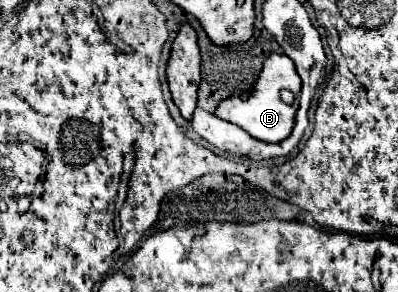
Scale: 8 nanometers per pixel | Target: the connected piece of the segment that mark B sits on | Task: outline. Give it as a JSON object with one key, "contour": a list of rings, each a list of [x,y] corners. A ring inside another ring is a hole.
{"contour":[[[273,52],[261,70],[261,76],[257,78],[257,84],[253,86],[251,92],[247,94],[239,94],[239,96],[231,96],[229,100],[221,100],[221,104],[215,108],[215,116],[241,126],[247,134],[251,134],[257,140],[263,142],[281,142],[285,140],[295,124],[295,112],[299,108],[299,92],[301,92],[301,80],[297,70],[293,68],[293,62],[289,60],[289,56],[281,54],[281,52]],[[287,88],[295,94],[295,102],[293,104],[285,104],[281,100],[281,90]]]}

